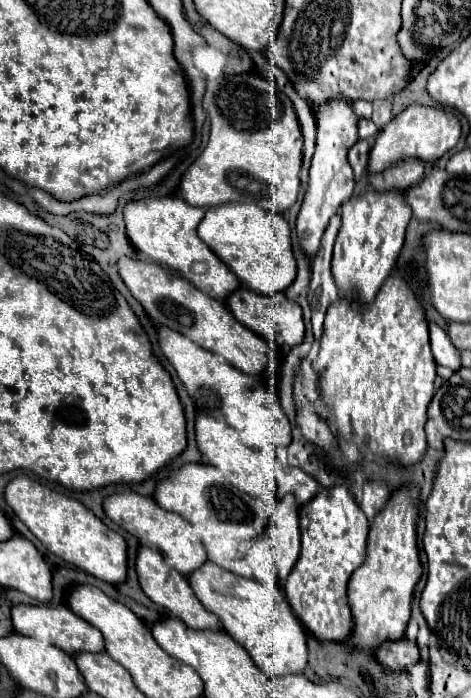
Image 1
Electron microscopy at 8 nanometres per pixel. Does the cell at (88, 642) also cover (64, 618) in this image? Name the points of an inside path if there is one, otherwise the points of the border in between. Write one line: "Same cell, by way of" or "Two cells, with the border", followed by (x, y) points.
Same cell, by way of (81, 628)

